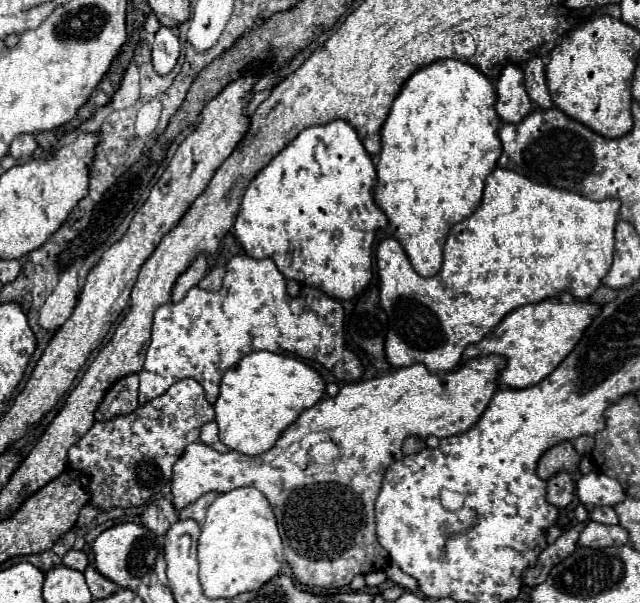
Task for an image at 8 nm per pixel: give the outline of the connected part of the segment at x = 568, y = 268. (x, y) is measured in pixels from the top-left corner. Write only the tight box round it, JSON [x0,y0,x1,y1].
[376,167,618,373]

